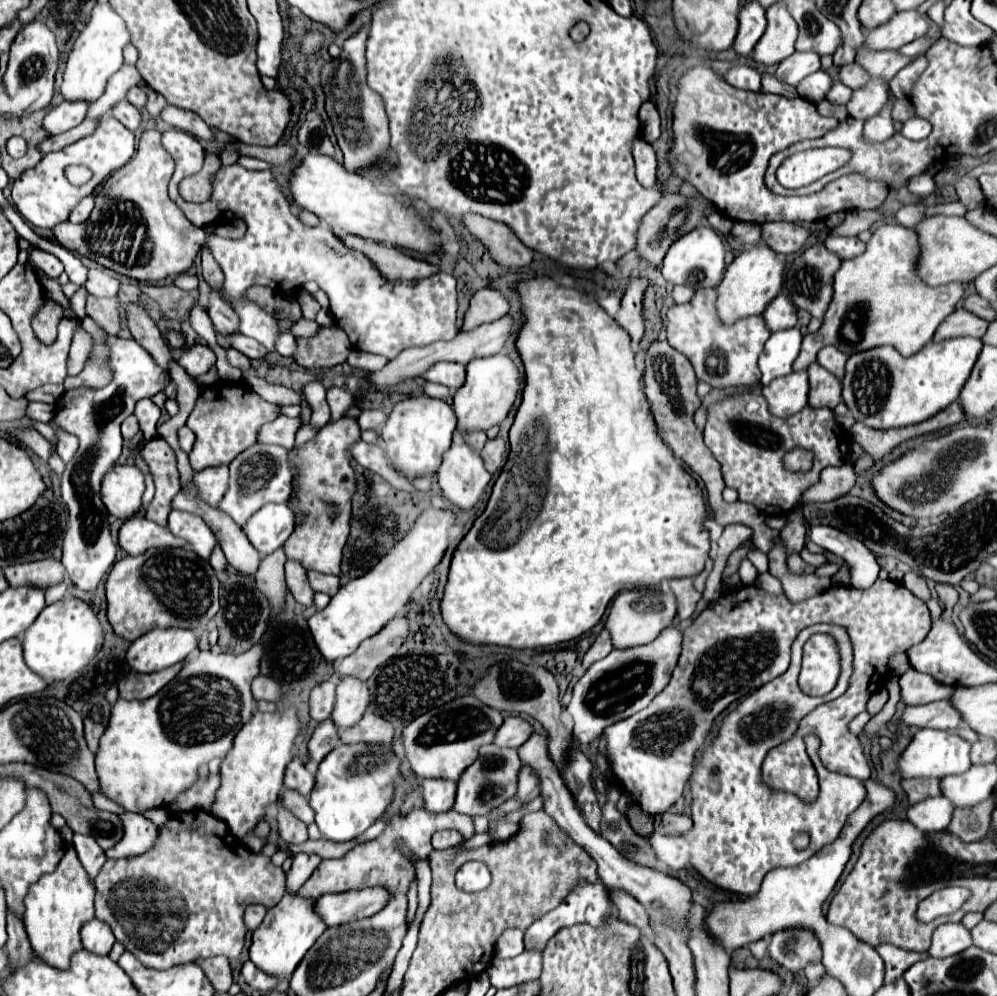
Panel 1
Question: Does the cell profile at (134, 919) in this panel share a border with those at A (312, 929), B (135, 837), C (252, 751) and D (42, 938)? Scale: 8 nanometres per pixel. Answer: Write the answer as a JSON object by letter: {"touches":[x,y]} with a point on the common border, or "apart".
{"A":{"touches":[277,902]},"B":{"touches":[141,854]},"C":{"touches":[227,827]},"D":{"touches":[94,897]}}

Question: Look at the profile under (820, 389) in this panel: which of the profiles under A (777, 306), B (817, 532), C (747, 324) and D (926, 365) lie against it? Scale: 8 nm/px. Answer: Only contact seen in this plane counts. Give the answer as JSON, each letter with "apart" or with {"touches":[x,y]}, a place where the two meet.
{"A":"apart","B":"apart","C":"apart","D":{"touches":[841,390]}}

